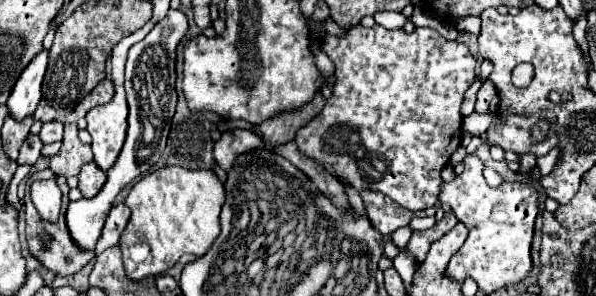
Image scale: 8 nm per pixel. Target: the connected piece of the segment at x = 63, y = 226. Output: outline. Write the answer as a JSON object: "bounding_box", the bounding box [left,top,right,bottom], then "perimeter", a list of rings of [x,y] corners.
{"bounding_box":[25,191,95,277],"perimeter":[[[29,191],[25,193],[25,217],[27,217],[27,243],[29,243],[29,253],[41,261],[41,265],[49,271],[53,271],[55,275],[61,275],[61,277],[71,277],[75,275],[77,271],[81,271],[93,257],[95,253],[93,251],[85,251],[81,249],[77,243],[73,243],[73,239],[69,237],[69,229],[67,229],[67,223],[65,223],[65,211],[61,213],[59,221],[55,225],[49,225],[47,221],[43,221],[39,217],[39,213],[33,209],[33,203],[29,199]]]}

